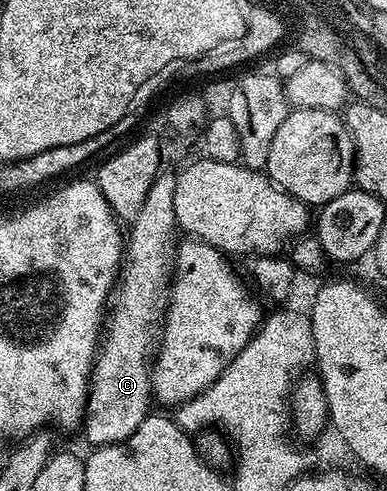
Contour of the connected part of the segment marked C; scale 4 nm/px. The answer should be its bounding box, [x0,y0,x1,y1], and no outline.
[82,200,178,446]

